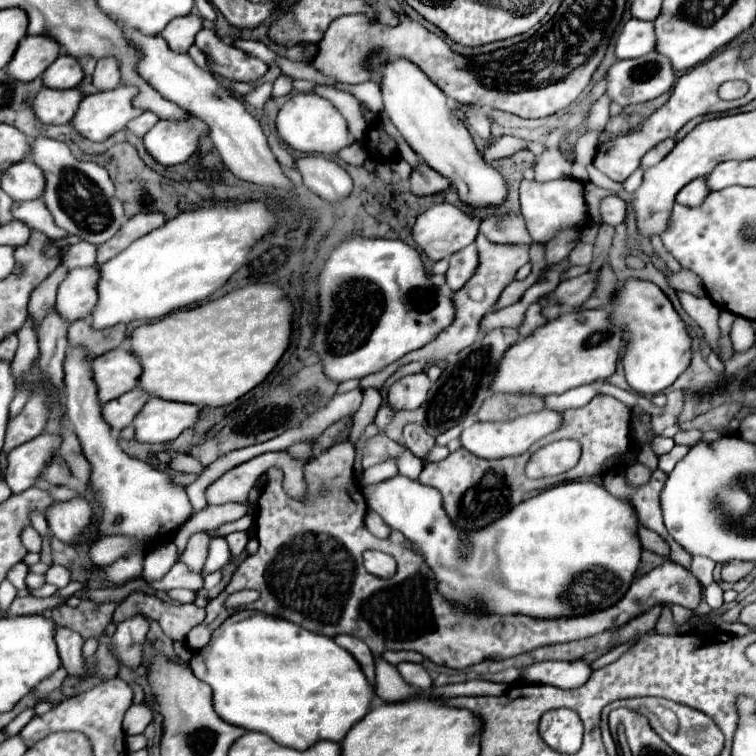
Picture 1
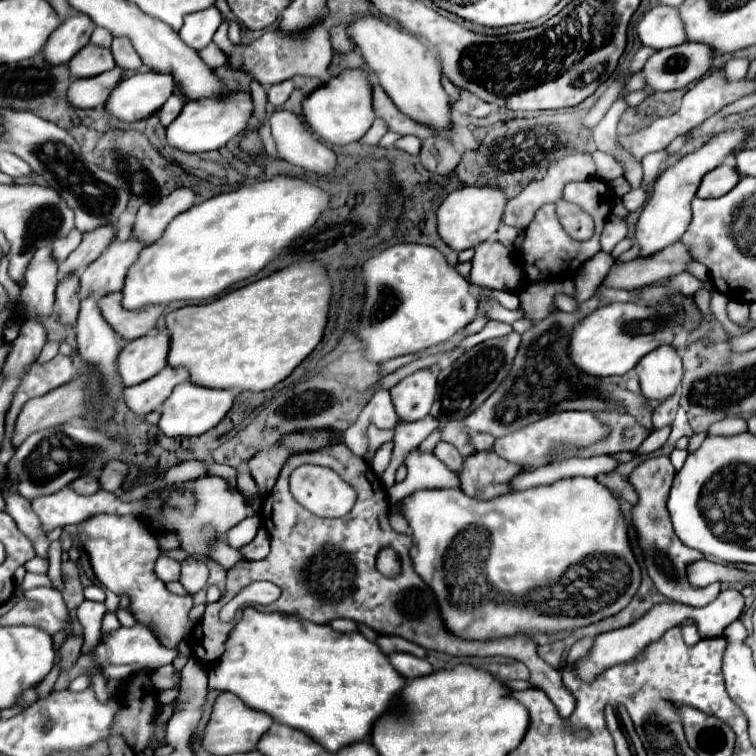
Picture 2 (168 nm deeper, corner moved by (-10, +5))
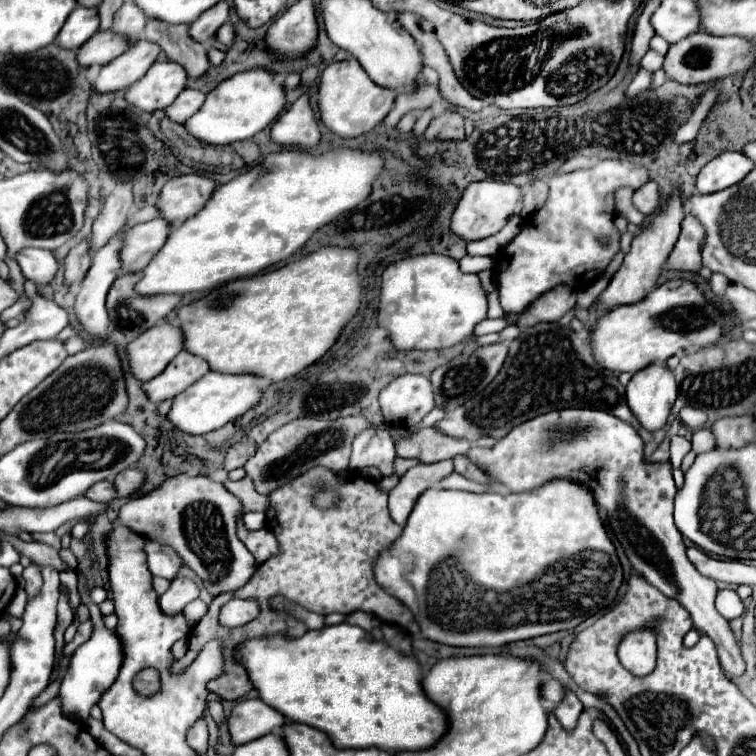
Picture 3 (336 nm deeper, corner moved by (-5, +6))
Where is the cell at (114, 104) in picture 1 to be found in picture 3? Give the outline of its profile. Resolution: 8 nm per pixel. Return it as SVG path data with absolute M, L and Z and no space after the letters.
M159 60L139 82L127 88L127 102L141 112L153 112L169 106L185 88L187 72L171 60Z

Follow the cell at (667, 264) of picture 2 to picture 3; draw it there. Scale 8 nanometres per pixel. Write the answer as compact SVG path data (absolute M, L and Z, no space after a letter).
M691 214L683 220L683 230L675 248L671 250L665 270L679 270L679 272L699 272L701 270L701 248L703 248L703 226L695 222Z

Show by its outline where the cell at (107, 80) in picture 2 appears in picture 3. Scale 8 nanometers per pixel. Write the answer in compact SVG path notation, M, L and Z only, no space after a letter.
M139 40L131 50L127 50L113 62L105 64L91 86L101 94L127 88L133 82L137 82L159 56L161 56L161 48L157 44Z

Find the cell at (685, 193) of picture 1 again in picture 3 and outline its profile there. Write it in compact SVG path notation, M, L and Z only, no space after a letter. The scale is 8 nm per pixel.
M725 152L711 160L697 176L697 192L699 194L709 194L709 192L719 192L723 188L729 188L743 180L755 164L745 158L741 152Z

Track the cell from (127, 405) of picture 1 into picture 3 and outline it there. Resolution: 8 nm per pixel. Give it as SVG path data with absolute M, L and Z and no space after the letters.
M183 350L167 364L167 368L159 376L143 382L143 390L147 390L147 398L151 398L151 402L159 404L167 398L177 396L205 372L209 372L209 364L203 362L199 356Z

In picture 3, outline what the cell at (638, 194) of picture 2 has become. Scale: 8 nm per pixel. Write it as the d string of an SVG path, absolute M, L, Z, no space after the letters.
M647 182L643 184L639 190L635 190L633 194L633 204L639 212L643 214L653 214L655 210L659 210L659 194L657 194L657 184L655 182Z

